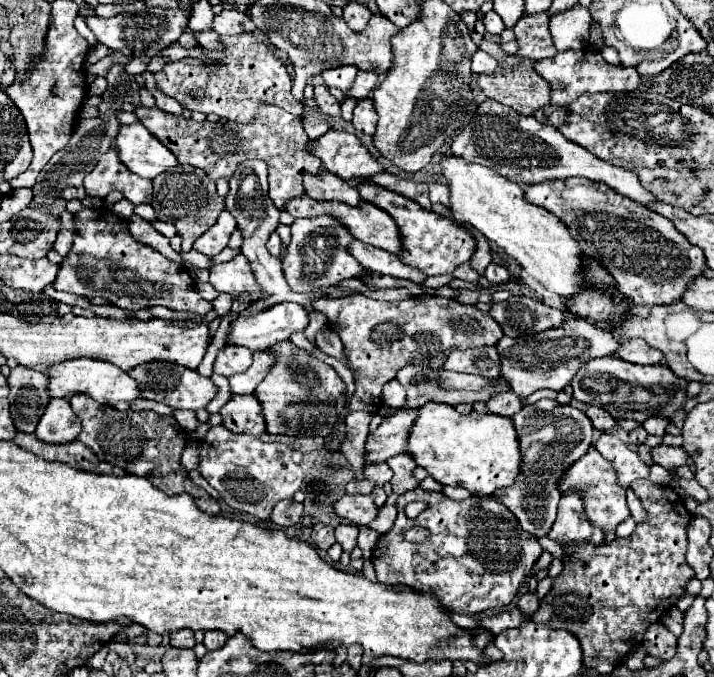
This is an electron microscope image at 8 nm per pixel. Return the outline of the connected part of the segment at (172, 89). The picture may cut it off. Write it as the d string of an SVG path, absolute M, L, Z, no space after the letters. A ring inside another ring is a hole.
M242 33L234 37L220 37L222 45L220 53L214 53L210 49L202 49L206 63L202 63L196 57L186 57L176 63L166 63L162 71L154 73L158 89L162 89L166 95L174 97L182 107L190 111L200 113L214 113L218 117L226 117L236 123L250 123L254 121L254 113L258 111L258 105L278 105L284 111L296 117L302 114L294 110L295 105L301 109L301 105L292 97L292 79L286 73L286 67L280 63L278 57L274 57L272 49L264 43L260 43L254 33ZM214 65L220 65L214 69Z

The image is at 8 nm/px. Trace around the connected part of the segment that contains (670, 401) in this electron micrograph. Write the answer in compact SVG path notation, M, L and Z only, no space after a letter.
M614 355L586 361L570 385L574 389L574 399L608 409L614 419L634 419L638 423L644 423L652 415L672 417L686 403L684 381L678 381L666 365L634 365Z

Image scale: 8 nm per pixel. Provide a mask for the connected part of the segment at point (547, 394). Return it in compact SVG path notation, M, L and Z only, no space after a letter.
M540 389L534 392L530 397L522 399L522 405L531 405L543 398L555 399L559 392L550 389Z

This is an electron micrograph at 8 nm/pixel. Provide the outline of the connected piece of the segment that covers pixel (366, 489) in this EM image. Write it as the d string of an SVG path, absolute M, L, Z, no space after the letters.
M352 479L346 485L346 493L372 493L374 487L376 487L376 483L370 479Z

